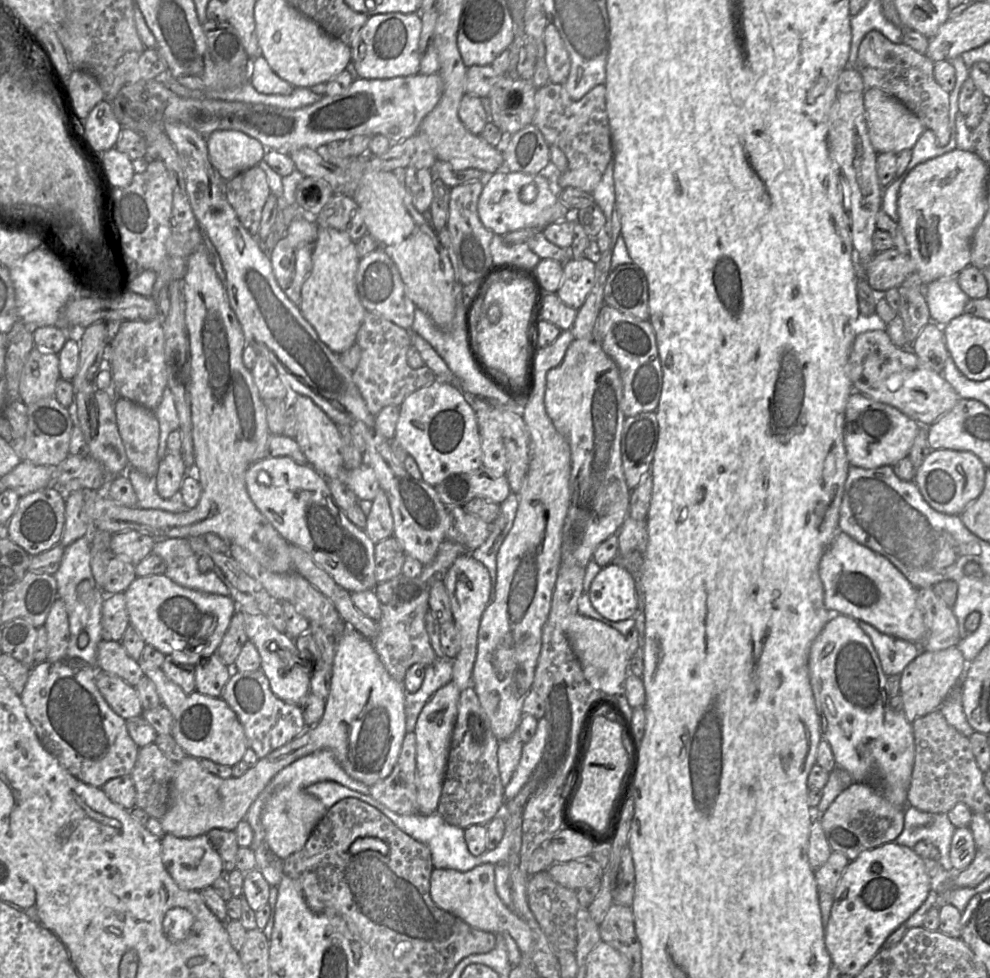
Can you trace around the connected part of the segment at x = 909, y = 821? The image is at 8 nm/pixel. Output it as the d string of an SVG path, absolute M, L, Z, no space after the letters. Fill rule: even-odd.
M911 805L904 808L904 828L894 842L913 848L921 840L933 843L940 852L939 863L948 872L955 872L950 860L951 841L956 827L947 813L929 813Z

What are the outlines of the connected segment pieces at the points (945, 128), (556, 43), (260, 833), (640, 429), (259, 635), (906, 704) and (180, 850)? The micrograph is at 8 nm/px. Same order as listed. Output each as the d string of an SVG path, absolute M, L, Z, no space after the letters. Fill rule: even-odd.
M872 30L859 46L855 68L860 72L866 88L878 88L902 102L927 130L934 132L937 145L944 147L950 139L950 93L936 81L934 65L925 54L904 43L895 44L880 32Z
M548 23L544 29L545 63L549 83L564 84L570 72L570 58L557 28Z
M323 749L303 756L281 770L250 806L248 813L244 819L247 820L253 830L253 840L252 844L249 847L256 851L257 848L259 848L264 843L265 832L261 823L261 814L266 803L268 802L270 797L274 795L274 793L282 788L304 789L312 784L322 781L334 781L361 794L369 795L369 787L362 782L350 777L338 763L332 751Z
M655 412L640 413L625 419L621 438L621 458L623 473L630 490L635 489L644 476L650 473L658 439L659 424Z
M243 612L245 631L249 641L257 648L261 657L260 669L266 675L272 692L281 700L299 705L310 693L312 668L300 656L294 639L279 632L266 615Z
M958 646L939 651L922 651L901 674L900 696L902 697L902 711L909 722L913 723L939 707L961 683L967 663Z
M165 834L161 838L161 859L171 879L184 890L202 890L212 886L217 878L224 875L221 856L212 846L207 835L176 837Z

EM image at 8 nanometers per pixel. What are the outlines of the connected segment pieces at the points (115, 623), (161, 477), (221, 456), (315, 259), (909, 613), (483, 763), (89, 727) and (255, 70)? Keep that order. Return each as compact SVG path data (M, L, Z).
M124 593L105 596L101 609L101 624L104 638L121 642L130 625Z
M167 453L159 463L156 475L156 488L158 494L169 499L180 489L184 477L187 475L183 457L180 453Z
M198 248L188 259L183 282L185 296L185 324L189 334L191 356L191 420L194 448L194 473L201 486L197 506L185 512L170 513L158 509L128 508L111 500L104 490L84 490L85 512L92 529L115 534L135 530L155 538L192 538L208 533L219 535L228 543L248 551L264 568L274 573L294 570L289 543L278 533L267 518L256 508L246 487L248 467L262 459L264 443L270 431L266 408L254 383L251 371L243 364L242 353L247 345L242 327L230 306L225 284L217 276L204 248Z
M318 226L312 252L312 269L301 290L299 309L320 340L334 353L341 354L356 343L356 336L367 313L356 287L360 256L355 242L334 228Z
M840 531L819 565L824 603L837 612L866 622L882 633L921 644L926 636L924 617L917 605L918 589L887 558Z
M470 685L460 693L445 779L436 810L448 824L463 829L473 824L487 825L503 813L505 787L498 769L498 742L475 689Z
M65 661L34 663L20 699L43 747L74 777L88 785L102 787L112 778L131 774L139 747L128 733L126 720L112 710L97 688L97 671L97 667L75 670Z
M259 56L251 62L249 81L262 94L288 95L294 87L281 79L269 66L266 59Z

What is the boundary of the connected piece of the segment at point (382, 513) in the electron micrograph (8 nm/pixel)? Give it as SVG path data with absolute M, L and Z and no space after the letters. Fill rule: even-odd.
M379 489L367 515L365 532L374 544L393 536L393 516L389 501L383 489Z

